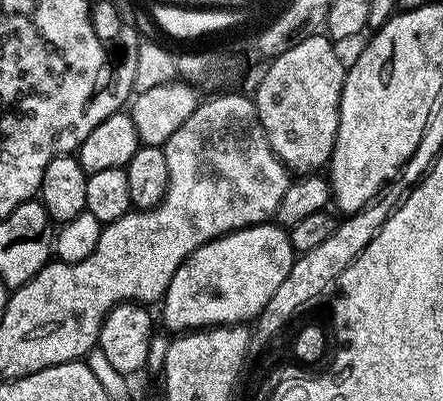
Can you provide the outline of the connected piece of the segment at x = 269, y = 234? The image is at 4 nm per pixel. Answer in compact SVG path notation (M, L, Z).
M274 221L257 223L254 227L245 227L200 245L200 249L191 253L180 265L180 269L176 269L166 294L160 300L161 326L163 323L168 330L174 331L170 333L185 333L204 327L233 327L249 324L257 319L264 305L268 305L272 293L276 293L276 288L284 282L284 277L288 277L288 269L292 269L295 258L296 252L290 240L289 230L279 227Z

